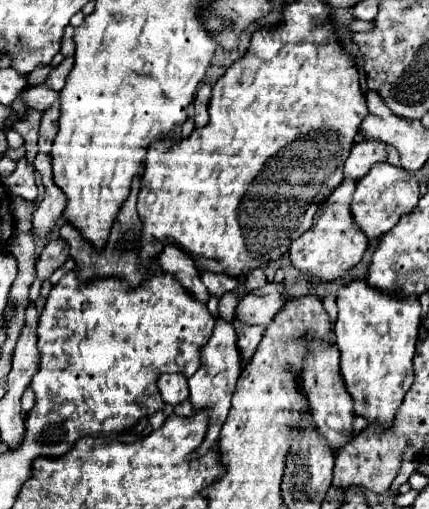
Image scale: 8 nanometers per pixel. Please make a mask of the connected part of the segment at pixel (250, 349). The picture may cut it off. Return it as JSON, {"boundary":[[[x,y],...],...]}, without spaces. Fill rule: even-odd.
{"boundary":[[[233,320],[233,326],[237,330],[237,348],[241,352],[241,366],[247,366],[253,352],[257,350],[257,344],[263,338],[265,326],[243,326],[239,320]]]}

